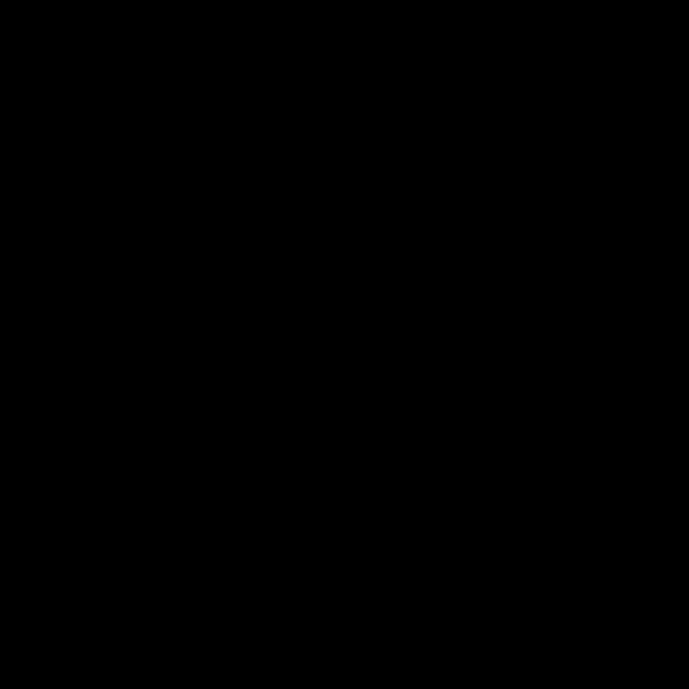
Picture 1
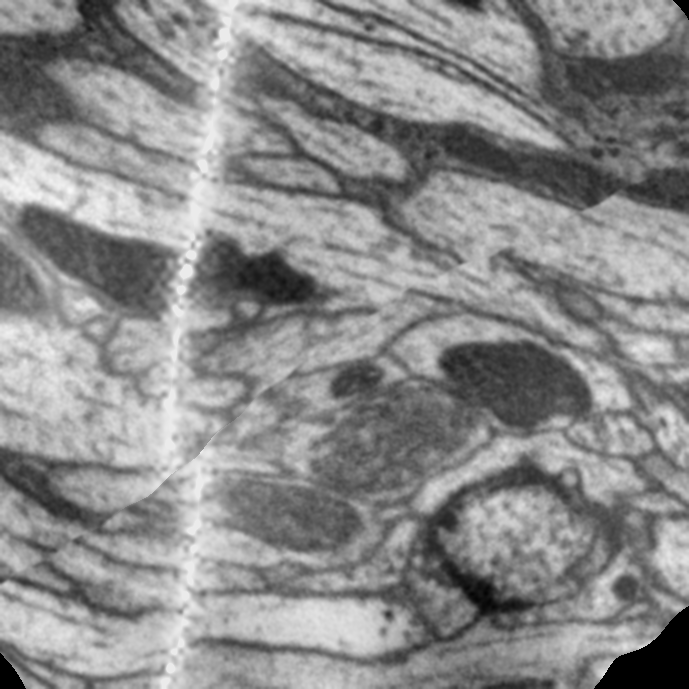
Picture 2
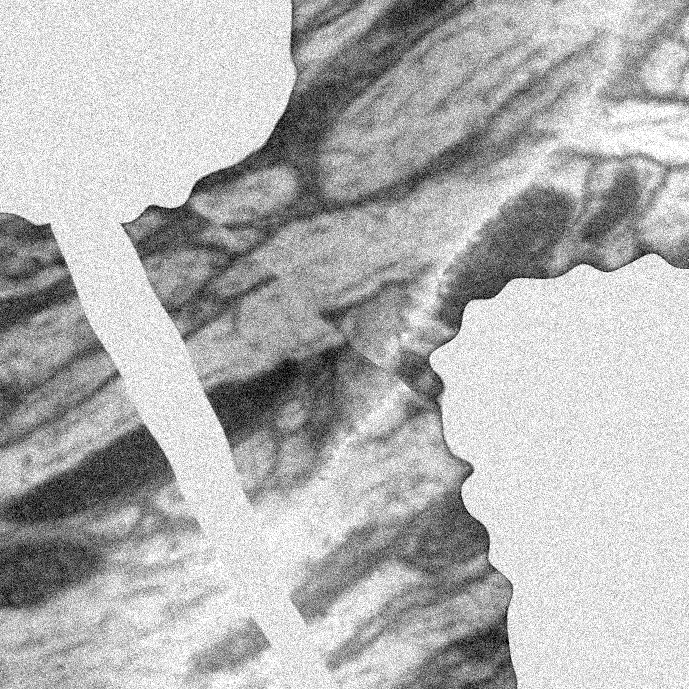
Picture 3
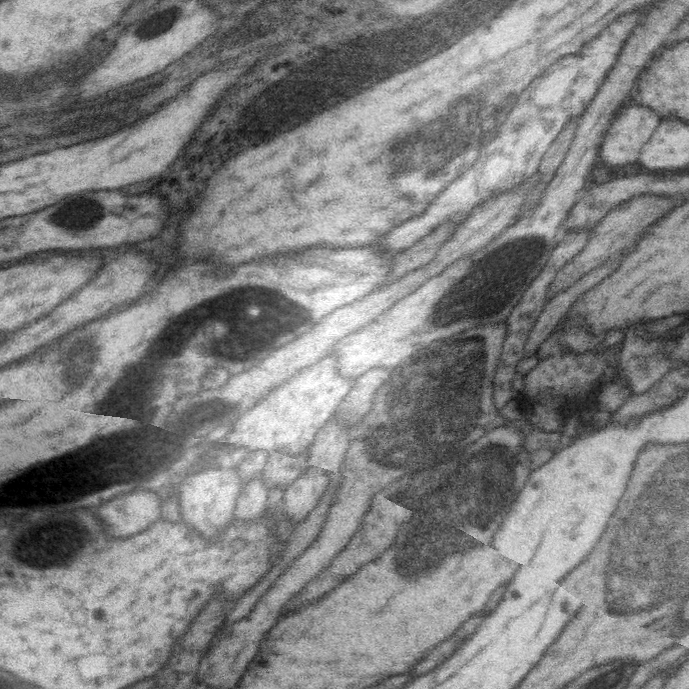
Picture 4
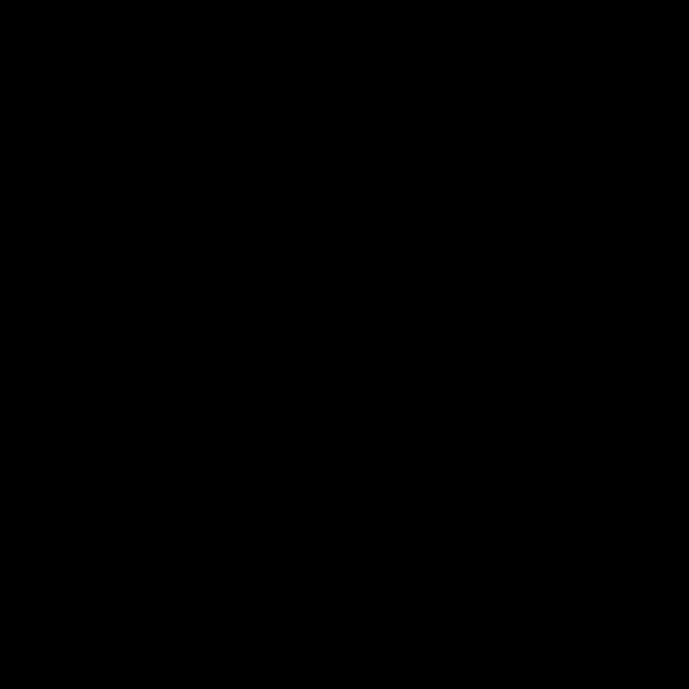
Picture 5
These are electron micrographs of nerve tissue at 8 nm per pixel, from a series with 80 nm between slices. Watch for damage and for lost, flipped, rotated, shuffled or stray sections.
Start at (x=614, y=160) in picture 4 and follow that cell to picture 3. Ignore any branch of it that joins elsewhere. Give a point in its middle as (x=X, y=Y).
(x=661, y=72)

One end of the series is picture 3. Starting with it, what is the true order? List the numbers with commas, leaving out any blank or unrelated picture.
3, 2, 4

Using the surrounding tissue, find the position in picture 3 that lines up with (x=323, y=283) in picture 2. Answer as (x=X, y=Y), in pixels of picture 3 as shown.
(x=332, y=340)

